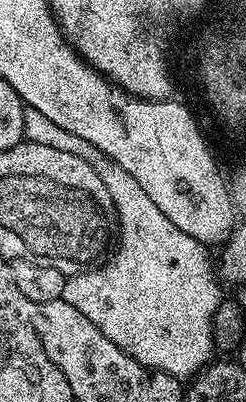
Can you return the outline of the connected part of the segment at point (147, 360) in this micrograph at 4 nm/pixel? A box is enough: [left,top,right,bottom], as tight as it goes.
[24,107,224,381]

